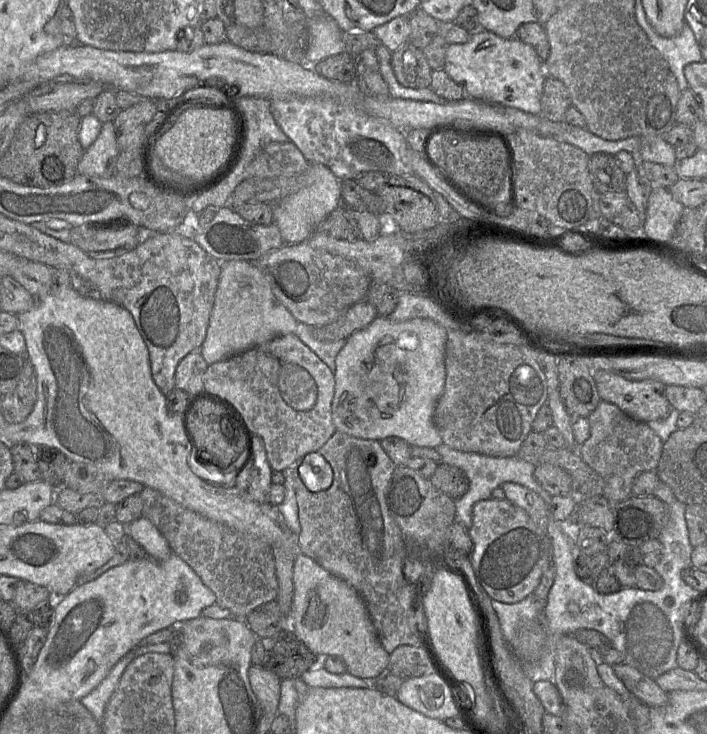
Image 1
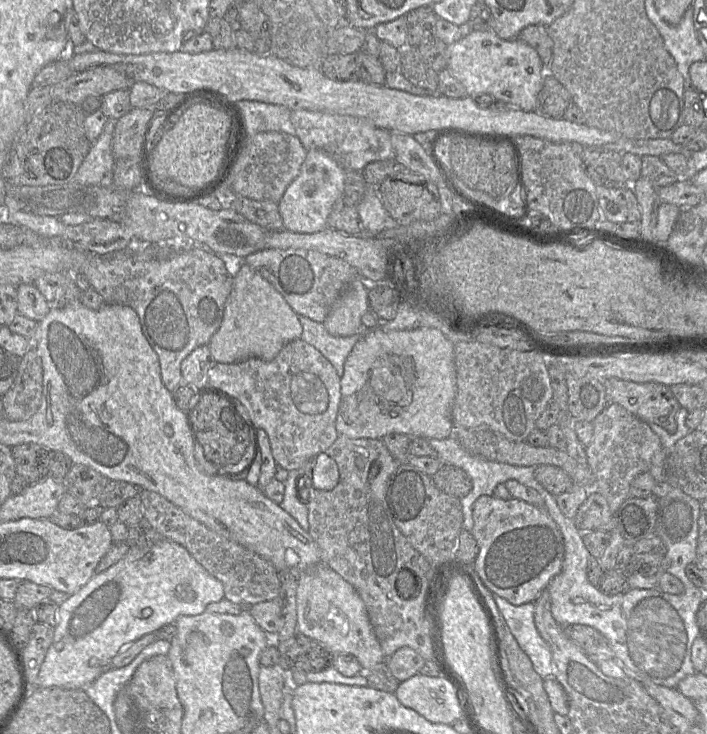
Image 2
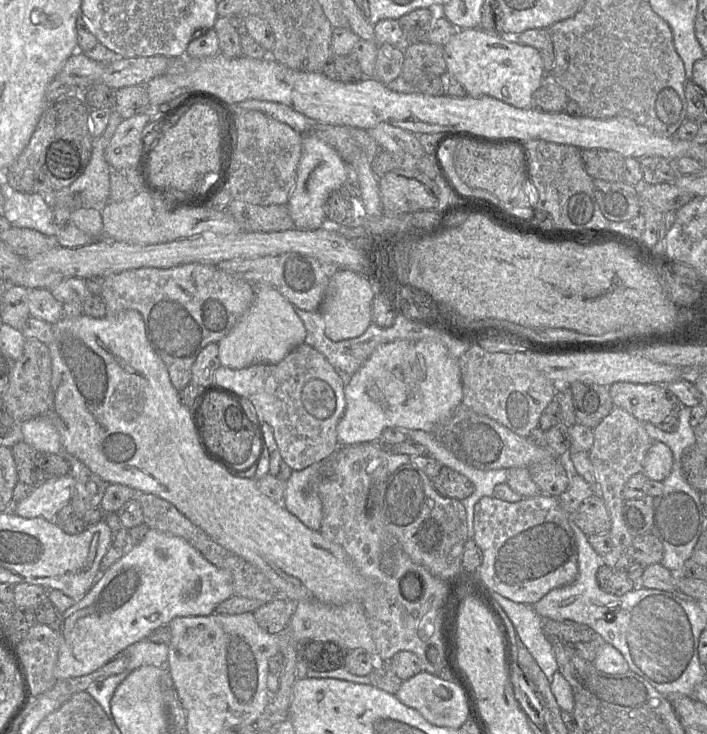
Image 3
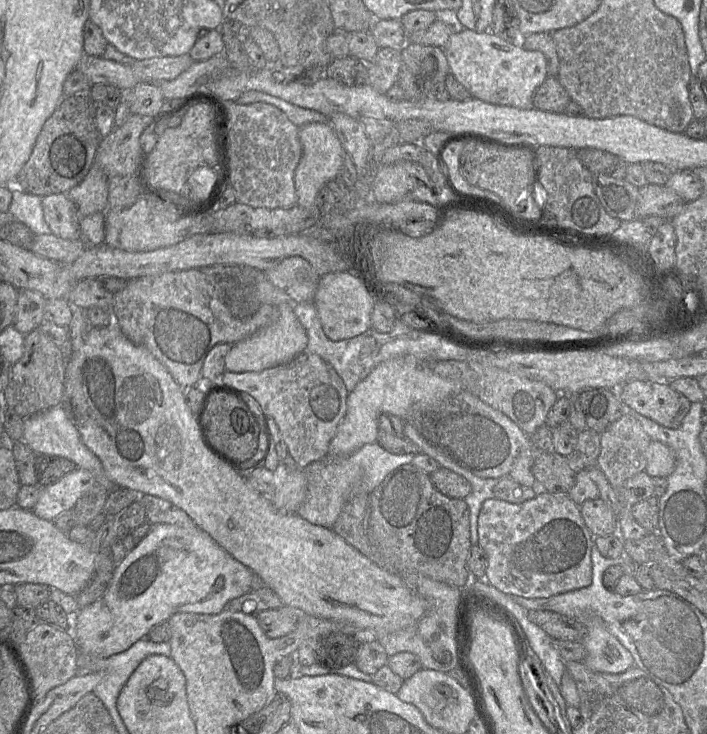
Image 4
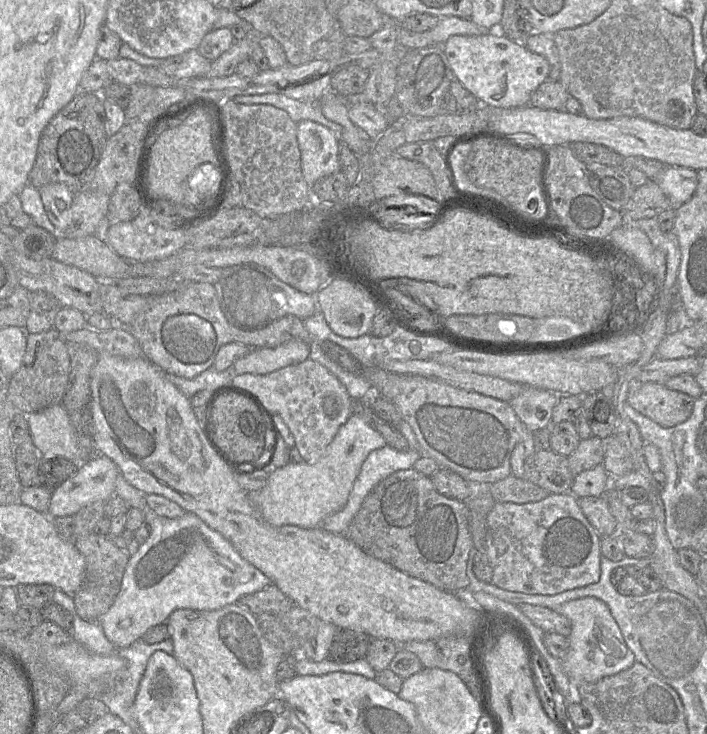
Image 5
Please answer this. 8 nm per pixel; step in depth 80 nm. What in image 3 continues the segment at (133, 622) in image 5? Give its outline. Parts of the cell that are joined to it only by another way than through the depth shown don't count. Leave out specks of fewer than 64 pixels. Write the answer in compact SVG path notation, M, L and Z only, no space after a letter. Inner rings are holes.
M149 529L139 544L131 546L110 568L101 572L89 591L62 613L55 677L62 680L91 674L124 653L130 645L147 639L157 627L170 624L176 617L211 615L220 603L232 596L233 577L229 572L214 566L183 538Z

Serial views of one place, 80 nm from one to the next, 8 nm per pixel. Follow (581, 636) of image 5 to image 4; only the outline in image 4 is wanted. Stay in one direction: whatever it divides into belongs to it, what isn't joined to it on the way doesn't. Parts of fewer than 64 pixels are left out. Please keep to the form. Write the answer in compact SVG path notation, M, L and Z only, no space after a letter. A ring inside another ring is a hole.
M591 615L584 620L579 620L586 627L586 635L581 642L586 650L586 657L583 660L585 666L595 672L601 673L623 673L634 666L632 654L621 642L611 634L603 620L598 615Z

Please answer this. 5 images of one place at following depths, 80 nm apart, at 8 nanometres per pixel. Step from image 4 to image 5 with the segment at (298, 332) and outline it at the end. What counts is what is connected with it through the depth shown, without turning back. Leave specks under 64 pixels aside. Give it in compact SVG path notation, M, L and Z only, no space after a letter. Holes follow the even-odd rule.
M289 340L277 347L251 348L245 356L237 359L233 368L236 374L265 375L309 358L310 346L299 340Z

